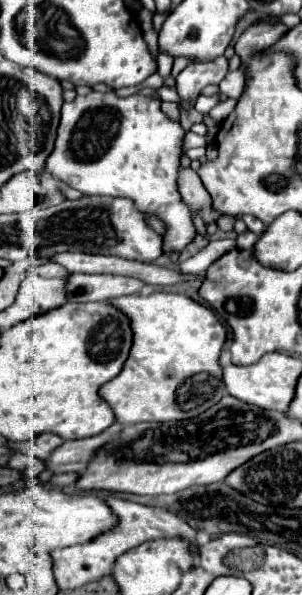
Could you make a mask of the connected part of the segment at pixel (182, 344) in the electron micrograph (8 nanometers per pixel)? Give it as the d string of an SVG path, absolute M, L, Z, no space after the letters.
M153 292L149 296L121 296L109 300L123 312L133 330L133 346L119 376L99 388L99 396L113 408L121 424L169 422L199 416L225 394L219 354L227 330L217 314L183 294Z

